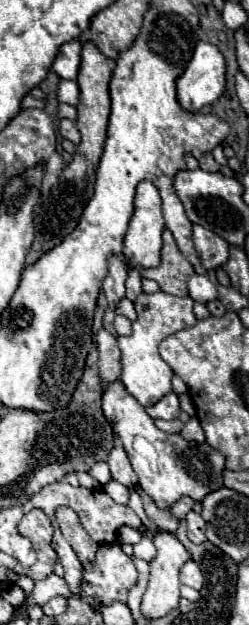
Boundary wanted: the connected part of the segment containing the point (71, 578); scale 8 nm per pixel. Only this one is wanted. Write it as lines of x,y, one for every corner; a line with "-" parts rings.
58,525
56,527
56,551
60,555
60,563
64,567
64,581
72,587
72,593
80,597
80,583
84,583
84,567
80,563
80,559
76,557
76,553
72,551
70,543
66,543
66,539
62,537

